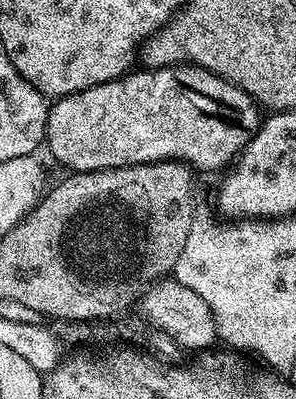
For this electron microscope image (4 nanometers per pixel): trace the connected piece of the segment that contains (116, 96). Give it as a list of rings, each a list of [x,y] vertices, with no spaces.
[[[182,64],[158,70],[137,68],[110,82],[89,86],[77,94],[56,99],[49,108],[44,145],[47,150],[49,146],[54,160],[62,162],[69,172],[83,173],[109,170],[112,166],[172,161],[184,162],[197,172],[224,171],[260,128],[263,121],[260,112],[259,103],[246,90],[220,78],[215,72],[204,70],[202,66]]]

